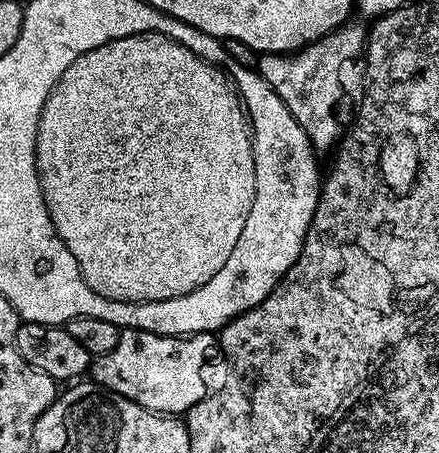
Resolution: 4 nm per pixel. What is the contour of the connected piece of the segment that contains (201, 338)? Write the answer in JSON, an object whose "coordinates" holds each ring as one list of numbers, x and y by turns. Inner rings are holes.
{"coordinates":[[136,329,119,332,116,347,93,362,92,377,97,384,124,395,130,401,140,403,140,407,154,413,182,415,196,403,219,393,225,387,226,380,230,378,230,364,226,361,226,354,222,352,219,338,215,334,191,333,188,337,165,337]]}

